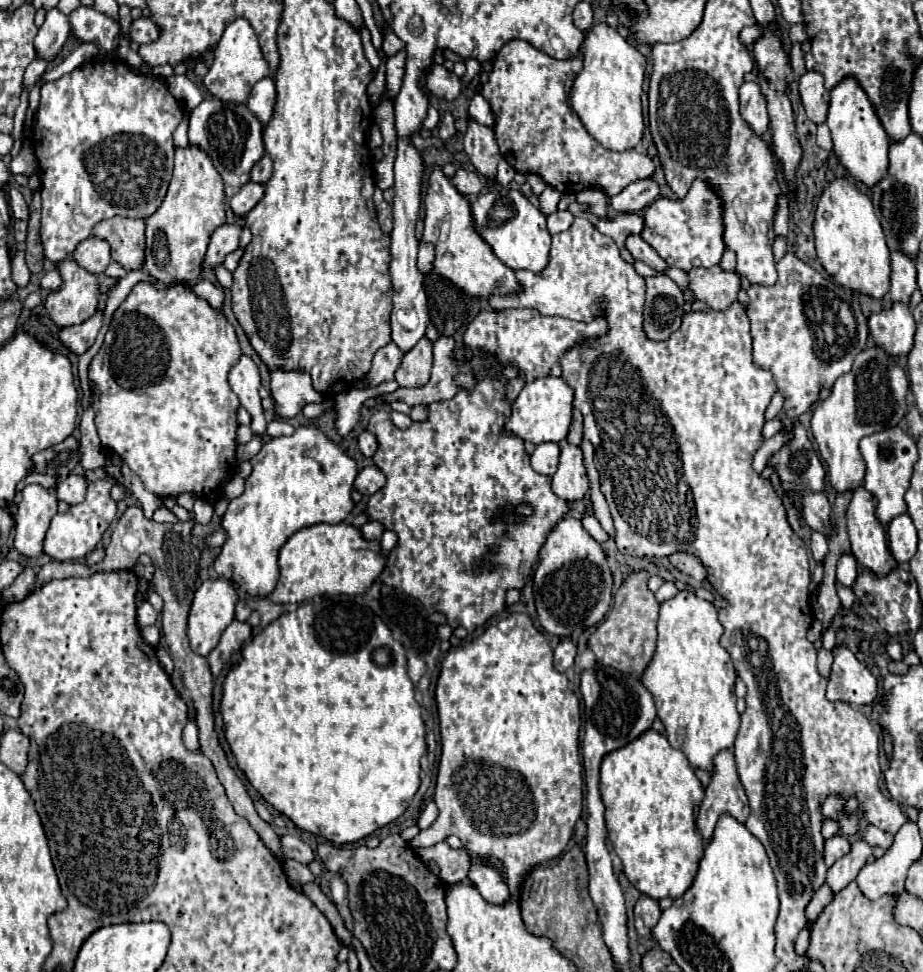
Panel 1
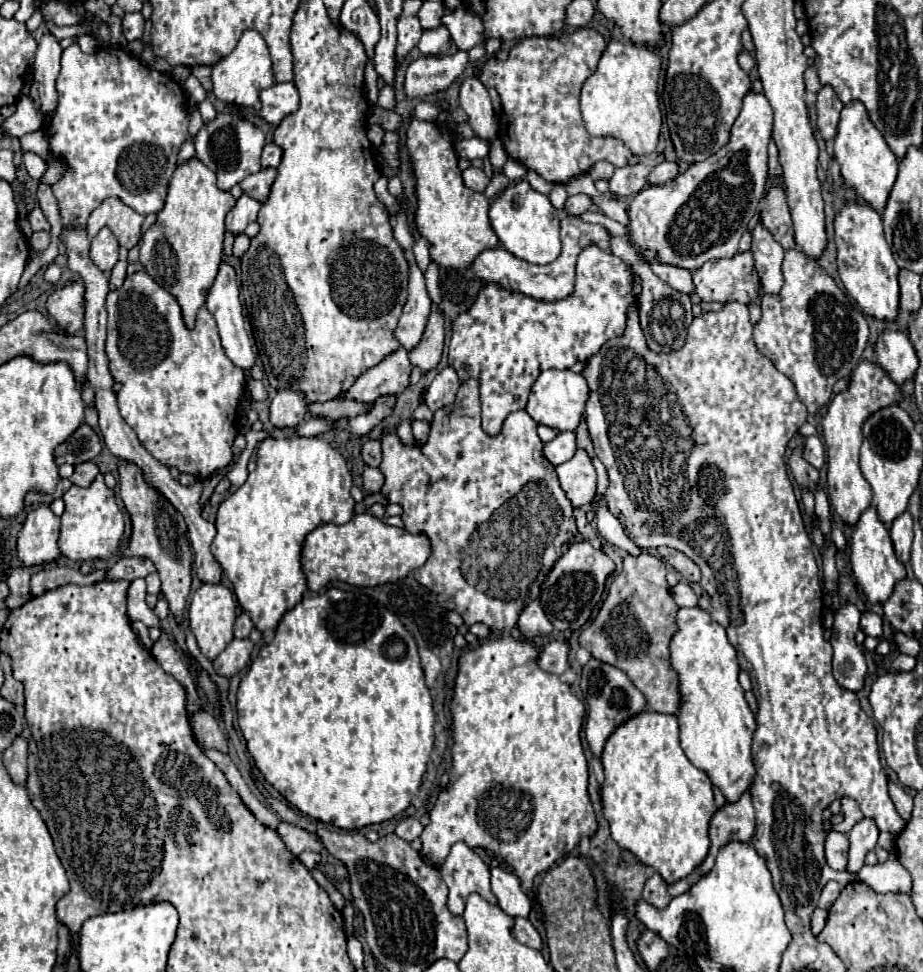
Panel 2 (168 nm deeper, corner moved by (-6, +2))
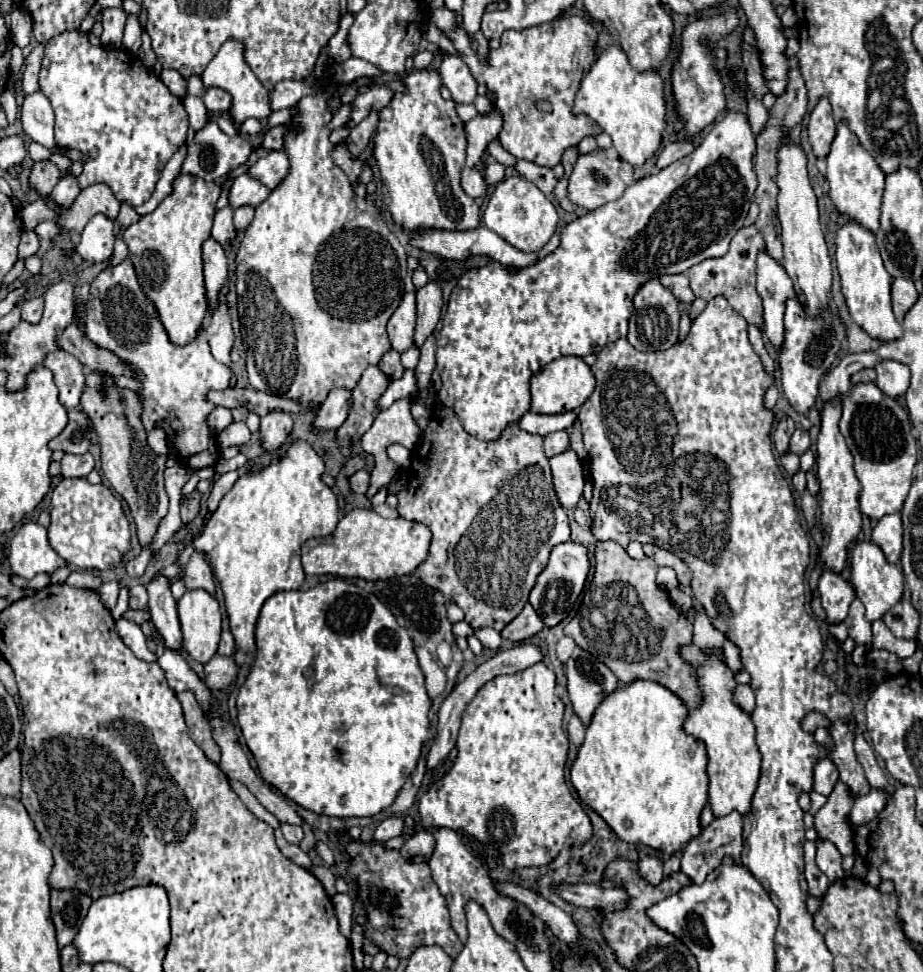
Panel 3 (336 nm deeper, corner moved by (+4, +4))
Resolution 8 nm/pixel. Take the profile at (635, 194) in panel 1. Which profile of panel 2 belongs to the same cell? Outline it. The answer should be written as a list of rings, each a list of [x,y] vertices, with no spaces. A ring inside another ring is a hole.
[[[667,160],[659,162],[659,164],[653,166],[653,170],[649,172],[647,184],[649,184],[649,186],[663,186],[663,184],[667,184],[671,178],[677,176],[677,168],[679,168],[677,162],[667,162]]]

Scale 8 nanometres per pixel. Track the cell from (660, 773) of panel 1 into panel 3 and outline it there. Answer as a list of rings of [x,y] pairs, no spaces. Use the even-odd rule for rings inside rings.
[[[639,678],[635,682],[621,684],[597,706],[587,726],[585,740],[571,764],[571,782],[577,788],[579,798],[603,816],[621,840],[647,844],[667,856],[683,850],[691,838],[699,836],[699,814],[707,804],[709,790],[707,750],[699,738],[683,730],[687,714],[689,708],[683,700],[659,682]]]

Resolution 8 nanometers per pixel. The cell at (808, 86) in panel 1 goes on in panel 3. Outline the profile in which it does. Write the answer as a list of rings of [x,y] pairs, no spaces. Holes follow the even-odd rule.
[[[821,98],[819,104],[815,106],[815,110],[811,112],[811,120],[809,120],[809,142],[813,148],[813,154],[817,158],[827,158],[829,150],[831,150],[831,142],[837,134],[837,126],[831,114],[831,104],[827,98]]]

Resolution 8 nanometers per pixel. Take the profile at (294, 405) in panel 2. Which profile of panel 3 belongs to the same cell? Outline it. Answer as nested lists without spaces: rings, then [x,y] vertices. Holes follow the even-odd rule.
[[[271,412],[263,416],[259,426],[259,438],[263,450],[275,452],[277,448],[281,448],[287,442],[291,428],[293,428],[293,420],[287,412]]]

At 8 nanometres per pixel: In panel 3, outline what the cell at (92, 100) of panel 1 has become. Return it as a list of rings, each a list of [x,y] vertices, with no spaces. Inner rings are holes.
[[[77,28],[65,30],[45,44],[39,84],[41,92],[49,98],[55,110],[57,144],[71,150],[81,150],[87,156],[83,174],[77,178],[79,186],[87,188],[91,184],[105,182],[119,202],[127,202],[131,206],[145,204],[151,198],[157,180],[161,178],[161,170],[179,150],[179,146],[185,144],[189,118],[183,102],[169,92],[159,76],[151,74],[143,66],[139,56],[119,48],[111,50],[103,46],[93,46],[87,32],[83,34]]]

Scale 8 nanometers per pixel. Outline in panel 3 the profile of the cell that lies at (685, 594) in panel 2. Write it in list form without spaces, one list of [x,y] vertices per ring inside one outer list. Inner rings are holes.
[[[673,588],[673,590],[669,592],[669,596],[671,596],[671,600],[673,600],[683,612],[689,612],[689,610],[691,610],[691,594],[683,592],[681,588]]]

